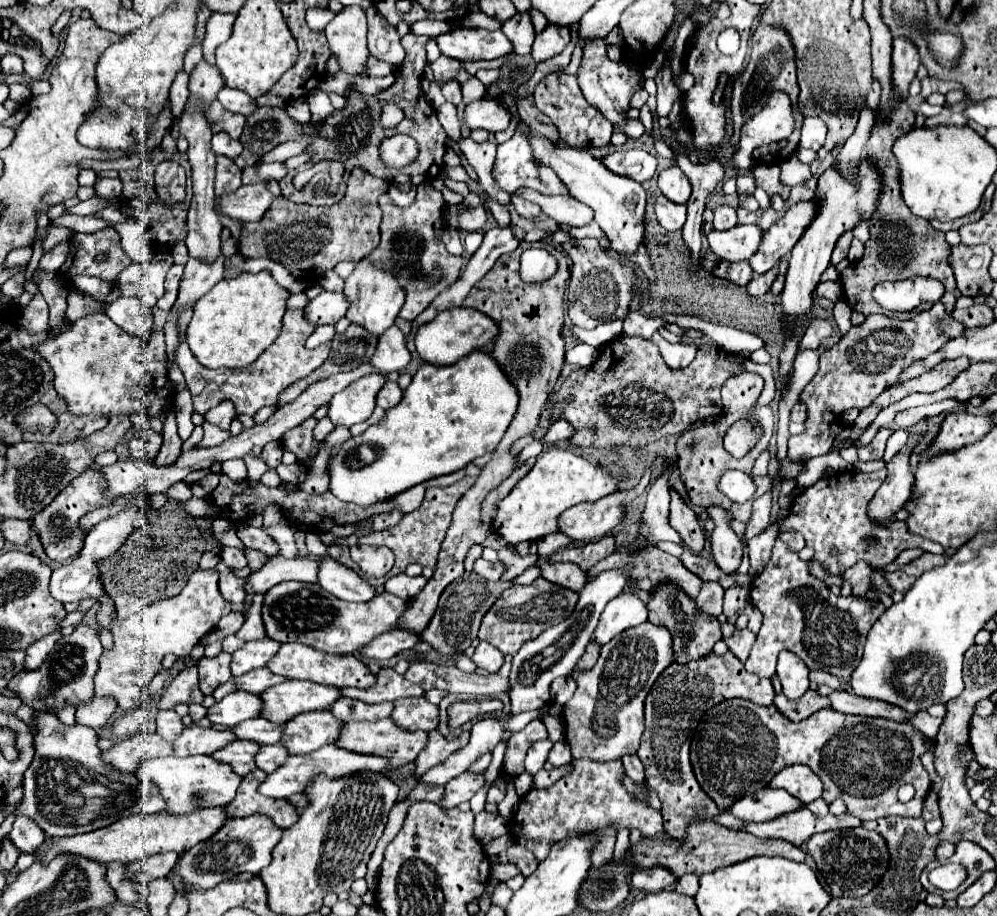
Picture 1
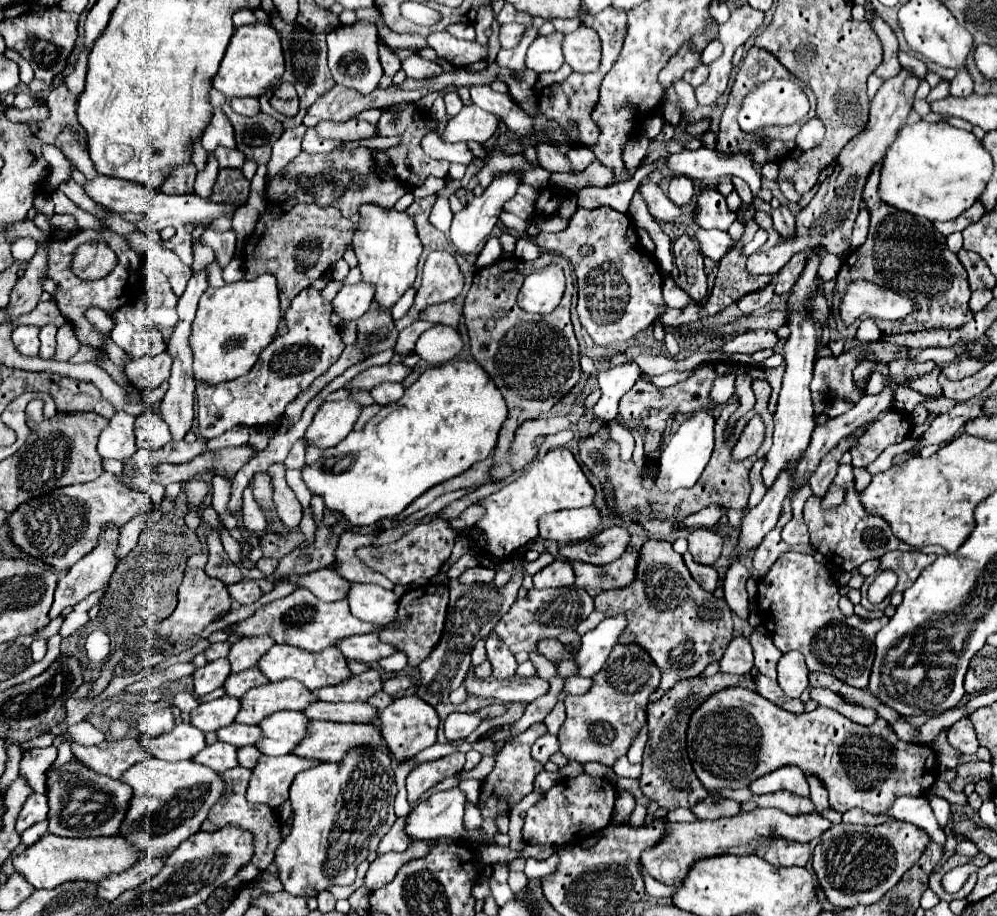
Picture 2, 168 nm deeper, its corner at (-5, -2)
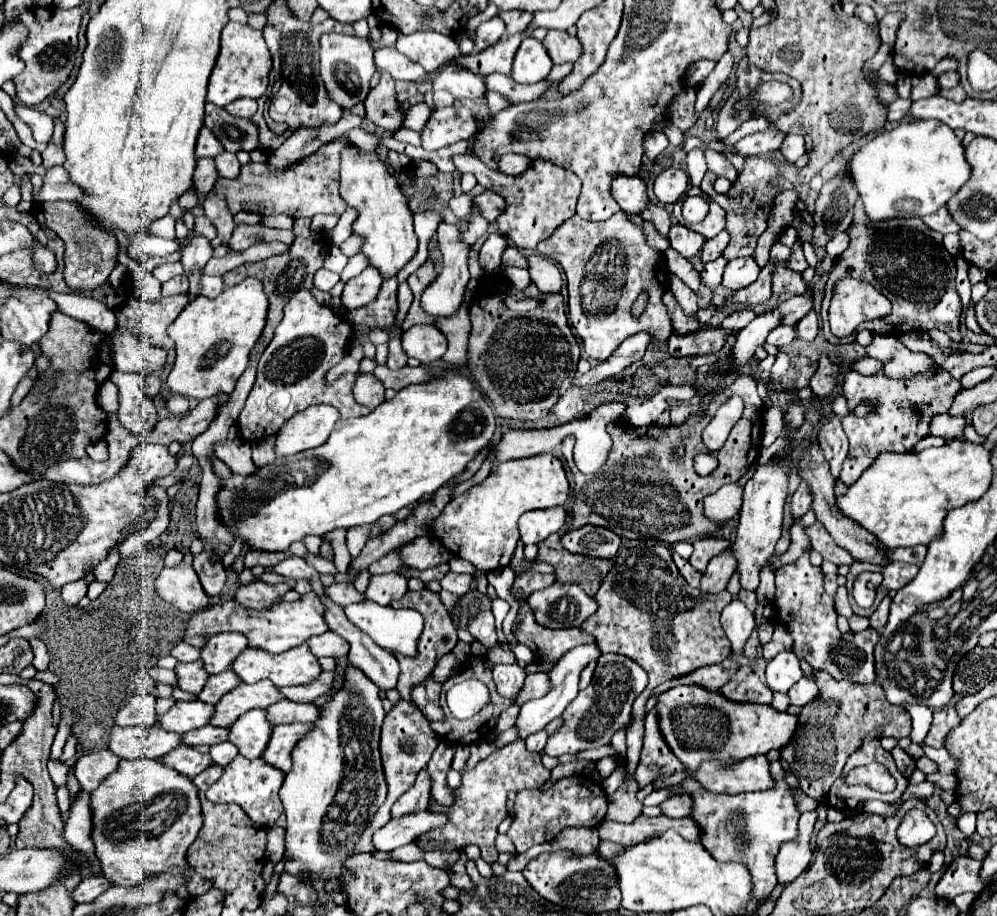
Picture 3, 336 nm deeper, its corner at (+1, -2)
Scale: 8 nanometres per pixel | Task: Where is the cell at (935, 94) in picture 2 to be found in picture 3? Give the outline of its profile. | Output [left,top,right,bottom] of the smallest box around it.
[938,85,966,103]

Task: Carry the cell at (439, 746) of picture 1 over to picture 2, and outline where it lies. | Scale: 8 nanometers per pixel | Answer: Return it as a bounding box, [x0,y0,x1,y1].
[406,753,464,803]

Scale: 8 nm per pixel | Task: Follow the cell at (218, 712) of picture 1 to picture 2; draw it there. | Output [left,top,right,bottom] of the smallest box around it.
[190,695,240,733]

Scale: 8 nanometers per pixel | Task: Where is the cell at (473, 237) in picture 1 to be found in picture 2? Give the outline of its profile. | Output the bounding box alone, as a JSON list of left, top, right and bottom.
[476,237,502,269]

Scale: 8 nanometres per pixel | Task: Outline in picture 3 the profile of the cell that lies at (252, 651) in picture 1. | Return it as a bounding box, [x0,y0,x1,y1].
[202,633,248,675]

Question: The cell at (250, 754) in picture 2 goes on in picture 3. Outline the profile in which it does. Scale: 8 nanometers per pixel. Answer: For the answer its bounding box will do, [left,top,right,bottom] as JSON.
[210,741,238,767]

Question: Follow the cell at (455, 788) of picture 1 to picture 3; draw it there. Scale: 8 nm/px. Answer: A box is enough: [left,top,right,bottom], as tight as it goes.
[372,811,448,851]

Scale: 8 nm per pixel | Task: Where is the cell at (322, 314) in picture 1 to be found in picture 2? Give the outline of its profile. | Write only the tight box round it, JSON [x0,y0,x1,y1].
[332,281,374,321]

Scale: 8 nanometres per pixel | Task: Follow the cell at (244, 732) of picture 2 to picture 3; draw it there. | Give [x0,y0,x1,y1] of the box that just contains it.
[184,725,228,745]

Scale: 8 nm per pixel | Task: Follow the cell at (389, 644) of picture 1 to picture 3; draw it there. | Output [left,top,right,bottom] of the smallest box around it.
[308,631,350,659]

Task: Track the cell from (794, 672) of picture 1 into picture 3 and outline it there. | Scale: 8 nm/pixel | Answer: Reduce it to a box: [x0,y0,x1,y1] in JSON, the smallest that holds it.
[766,651,802,693]

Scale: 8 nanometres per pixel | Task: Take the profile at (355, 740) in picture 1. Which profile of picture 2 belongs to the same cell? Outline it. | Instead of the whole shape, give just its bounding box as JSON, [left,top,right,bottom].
[292,721,388,761]

